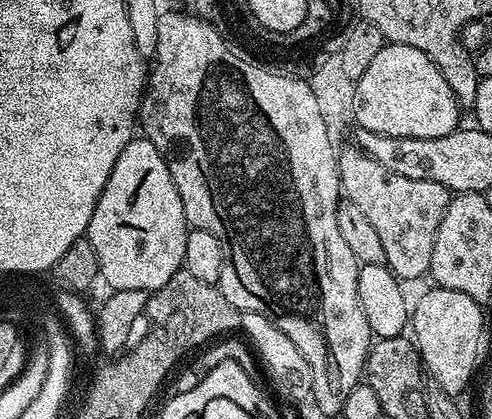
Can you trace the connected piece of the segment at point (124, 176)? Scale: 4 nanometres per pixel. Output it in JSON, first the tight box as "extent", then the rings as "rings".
{"extent":[85,135,188,295],"rings":[[[142,135],[132,137],[129,143],[125,143],[125,151],[121,151],[117,163],[113,163],[113,171],[109,171],[109,183],[105,183],[105,191],[101,191],[97,207],[93,207],[93,219],[89,219],[85,234],[87,241],[93,243],[93,251],[97,251],[102,284],[107,284],[106,288],[111,291],[145,291],[148,295],[165,287],[165,283],[169,283],[169,279],[183,268],[188,232],[181,195],[177,195],[173,175],[169,175],[161,151],[157,151],[157,147]]]}

